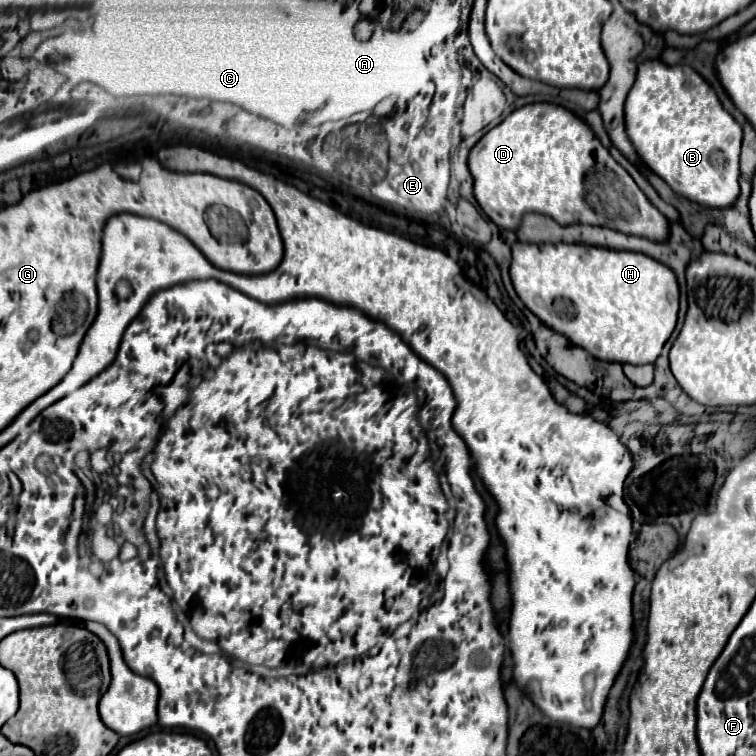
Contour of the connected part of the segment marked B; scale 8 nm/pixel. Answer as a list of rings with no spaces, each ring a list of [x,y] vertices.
[[[646,60],[638,66],[638,76],[626,98],[626,134],[642,158],[676,194],[712,208],[726,210],[740,194],[738,158],[742,142],[742,126],[724,110],[712,86],[690,66],[666,66],[660,60]]]

